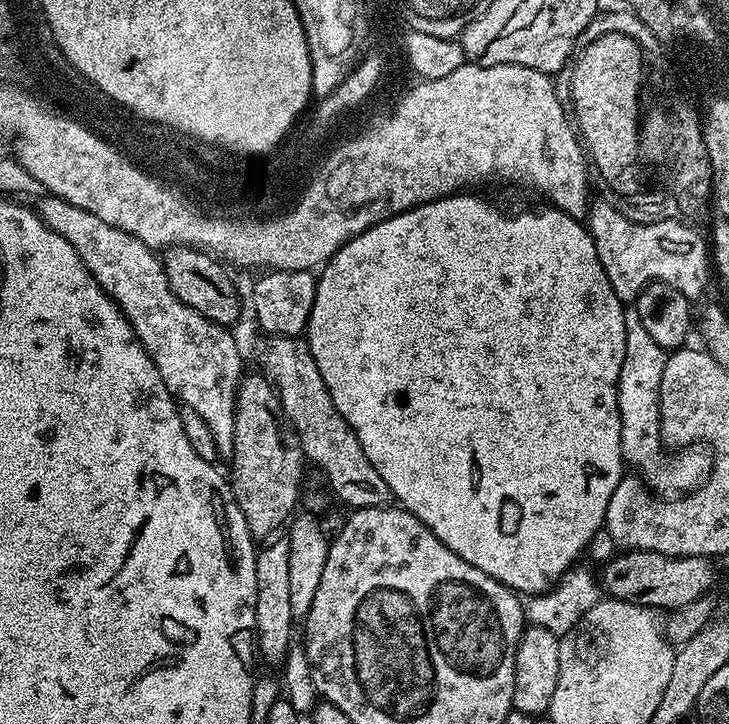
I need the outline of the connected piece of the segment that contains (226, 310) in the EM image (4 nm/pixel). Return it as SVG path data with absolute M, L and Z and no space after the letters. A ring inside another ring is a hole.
M187 246L163 249L162 263L164 273L170 282L170 290L186 306L198 310L202 318L210 318L210 322L232 326L240 316L240 292L232 281L229 269L217 257L207 251Z

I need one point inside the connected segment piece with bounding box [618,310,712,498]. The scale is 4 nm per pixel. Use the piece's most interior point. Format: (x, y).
(682, 471)

